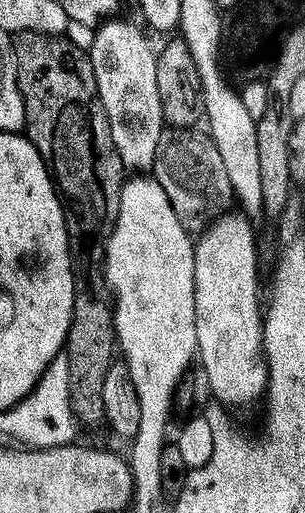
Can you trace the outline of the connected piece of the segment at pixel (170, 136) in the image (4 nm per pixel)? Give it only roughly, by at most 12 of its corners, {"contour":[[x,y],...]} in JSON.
{"contour":[[162,130],[151,166],[190,233],[235,203],[208,134]]}

